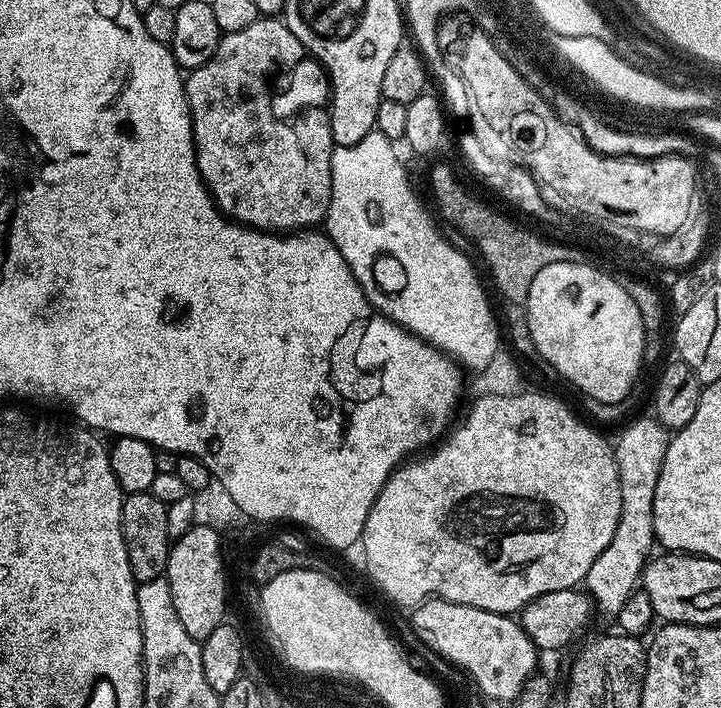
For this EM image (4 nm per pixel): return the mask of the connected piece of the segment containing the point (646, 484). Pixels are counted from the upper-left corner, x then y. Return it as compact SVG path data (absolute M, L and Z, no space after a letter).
M654 418L636 420L617 440L614 440L622 510L614 538L610 546L594 558L594 566L584 575L582 581L597 613L605 612L608 618L615 618L618 610L626 606L626 598L637 591L644 575L644 565L653 555L656 544L654 534L654 490L658 486L658 474L666 458L670 439L669 429L663 428Z

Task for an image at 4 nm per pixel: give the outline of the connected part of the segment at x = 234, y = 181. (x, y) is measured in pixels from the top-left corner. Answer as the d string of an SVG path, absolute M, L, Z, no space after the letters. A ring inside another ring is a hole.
M261 18L254 22L254 26L246 26L246 30L229 32L221 35L218 50L214 50L214 58L206 62L200 68L193 68L187 73L184 82L184 93L188 95L188 113L192 115L192 141L196 147L196 161L200 177L204 179L204 184L212 196L212 201L216 207L228 217L235 220L237 224L242 224L246 228L259 228L261 232L274 232L277 234L287 234L297 230L308 230L319 225L328 214L330 206L330 194L332 193L332 179L330 178L330 158L332 157L332 122L331 119L319 120L316 114L309 115L309 120L297 119L289 122L287 119L277 119L272 113L272 99L268 92L268 75L276 67L287 69L296 65L306 56L302 42L294 38L294 34L289 30L288 25L280 18Z

